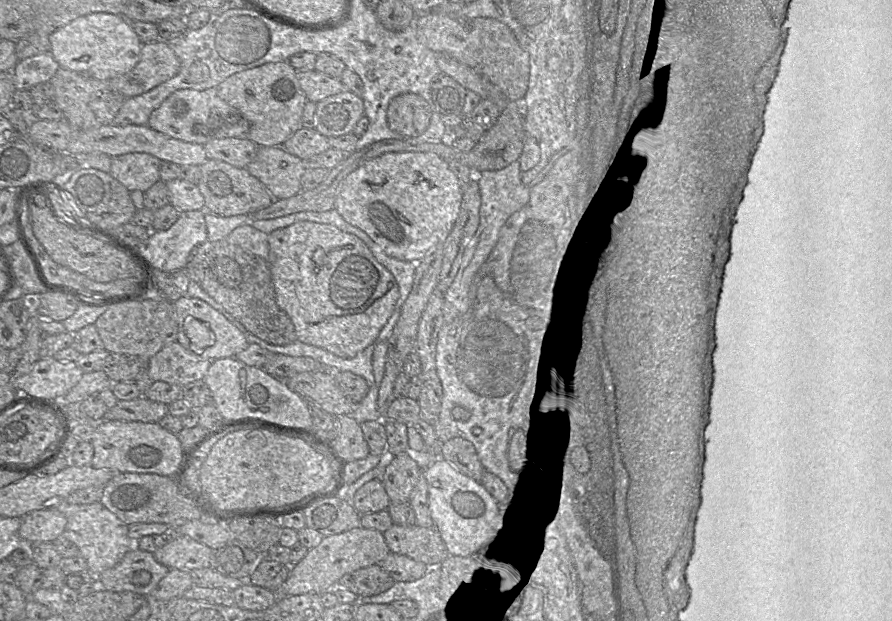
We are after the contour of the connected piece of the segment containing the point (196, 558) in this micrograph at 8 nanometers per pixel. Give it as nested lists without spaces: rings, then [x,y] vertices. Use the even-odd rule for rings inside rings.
[[[176,535],[168,544],[156,547],[155,559],[169,569],[192,571],[211,566],[213,549],[189,536]]]

